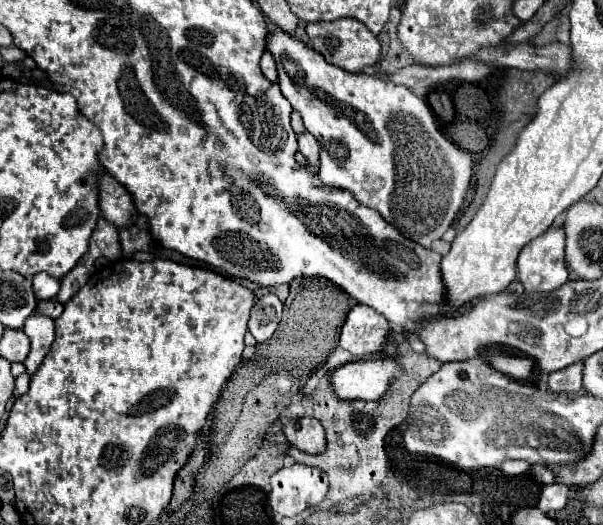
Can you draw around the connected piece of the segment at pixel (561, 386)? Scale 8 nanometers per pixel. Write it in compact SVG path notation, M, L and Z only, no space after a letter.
M582 362L562 368L548 376L548 390L554 394L572 394L582 390Z

